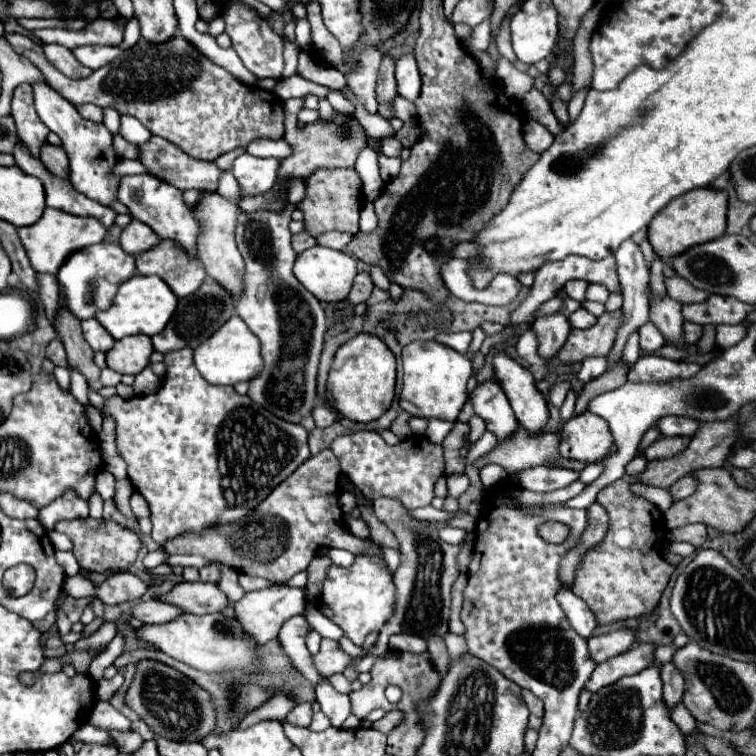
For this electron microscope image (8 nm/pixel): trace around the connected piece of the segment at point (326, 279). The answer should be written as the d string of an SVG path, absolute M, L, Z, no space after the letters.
M315 245L297 257L293 273L303 283L303 287L309 289L321 303L335 303L335 301L341 301L347 297L347 293L353 285L353 279L357 275L357 263L351 255L347 255L343 251Z

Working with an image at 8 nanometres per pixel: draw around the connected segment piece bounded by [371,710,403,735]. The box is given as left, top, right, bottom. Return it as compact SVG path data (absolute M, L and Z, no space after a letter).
M399 710L388 712L382 719L372 723L371 727L386 734L403 721L403 713Z

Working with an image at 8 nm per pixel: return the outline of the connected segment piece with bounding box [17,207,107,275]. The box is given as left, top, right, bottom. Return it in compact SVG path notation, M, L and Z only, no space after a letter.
M47 207L43 217L27 227L19 227L19 239L31 259L31 265L35 271L39 273L51 273L55 275L59 271L59 267L65 263L65 259L73 253L79 251L81 247L89 247L93 243L101 243L107 229L99 219L91 219L91 217L79 217L79 215L69 215L65 211L57 211Z

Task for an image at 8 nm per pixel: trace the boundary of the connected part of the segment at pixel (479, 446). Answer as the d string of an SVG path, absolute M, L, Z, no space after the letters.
M485 431L485 435L469 449L469 457L467 457L467 463L475 463L479 457L483 457L483 455L487 455L493 447L497 445L497 439L493 439L491 435L489 435L489 431Z

